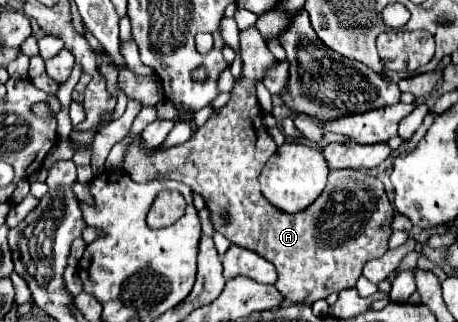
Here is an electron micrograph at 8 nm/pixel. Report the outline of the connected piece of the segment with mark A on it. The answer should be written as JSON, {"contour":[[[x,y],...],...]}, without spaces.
{"contour":[[[256,27],[240,31],[240,55],[244,65],[242,69],[244,79],[234,83],[230,103],[218,109],[218,113],[212,115],[206,125],[202,125],[186,143],[178,147],[172,147],[168,151],[158,151],[152,155],[150,151],[144,151],[140,147],[140,141],[132,143],[124,159],[124,171],[132,177],[134,183],[146,183],[154,179],[174,179],[174,181],[186,183],[192,191],[202,193],[202,197],[206,199],[206,205],[212,211],[214,229],[220,231],[234,245],[252,249],[260,257],[270,261],[278,273],[274,287],[282,293],[284,299],[292,303],[312,305],[318,299],[326,299],[330,293],[340,293],[342,289],[354,287],[358,277],[362,275],[364,263],[370,259],[380,259],[388,251],[388,239],[392,233],[390,223],[394,217],[394,209],[384,193],[382,181],[360,169],[330,171],[328,185],[322,191],[322,195],[308,209],[300,213],[290,215],[274,207],[260,193],[260,185],[258,185],[258,175],[264,163],[276,153],[278,147],[272,141],[272,137],[266,133],[266,127],[262,123],[262,111],[256,99],[256,79],[262,79],[264,71],[272,67],[276,59],[268,51],[266,43],[260,39],[260,33]]]}

